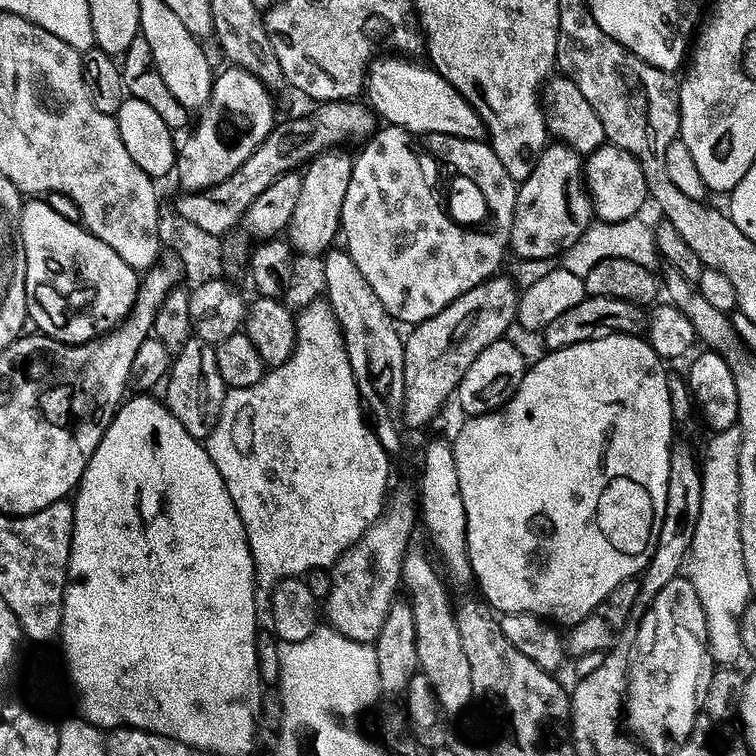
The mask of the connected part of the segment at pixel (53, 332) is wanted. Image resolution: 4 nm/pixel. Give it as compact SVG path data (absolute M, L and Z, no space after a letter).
M32 198L24 205L20 237L24 243L24 285L28 299L28 318L38 324L41 336L49 336L62 344L90 344L97 338L118 327L132 313L136 295L140 292L141 273L135 272L106 242L89 232L83 223L66 222L62 214L52 208L51 203Z

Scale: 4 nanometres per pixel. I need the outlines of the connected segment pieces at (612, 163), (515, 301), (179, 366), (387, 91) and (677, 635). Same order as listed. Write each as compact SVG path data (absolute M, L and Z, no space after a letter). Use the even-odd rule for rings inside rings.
M605 142L594 155L587 157L584 164L584 181L593 200L593 213L595 219L601 224L622 223L637 219L641 215L644 203L649 203L650 193L644 173L643 165L637 156L630 154L627 147L611 142Z
M504 274L488 280L479 288L462 294L442 314L415 325L407 333L405 346L404 423L409 429L424 428L448 400L454 388L452 360L471 362L488 346L505 339L517 323L521 293Z
M190 339L180 356L175 357L166 381L167 388L166 403L174 418L178 418L182 426L186 426L186 430L194 439L207 441L218 426L226 395L224 379L222 374L218 374L215 347L205 340Z
M380 60L368 69L366 100L373 113L385 125L403 128L420 136L453 136L459 140L485 139L482 118L466 102L456 88L431 67L411 64L408 60ZM377 63L377 64L376 64ZM369 100L369 101L368 101ZM384 119L384 120L383 120Z
M681 578L670 582L670 586L666 586L666 590L662 590L662 594L658 594L658 598L647 605L645 612L648 613L640 624L640 633L634 639L634 655L628 677L626 724L629 729L633 728L631 731L641 741L665 740L668 744L674 744L673 746L683 746L697 735L696 719L700 712L702 716L702 689L706 684L704 663L709 663L710 660L706 643L706 610L702 610L702 601L698 599L698 590L694 590L691 579Z

